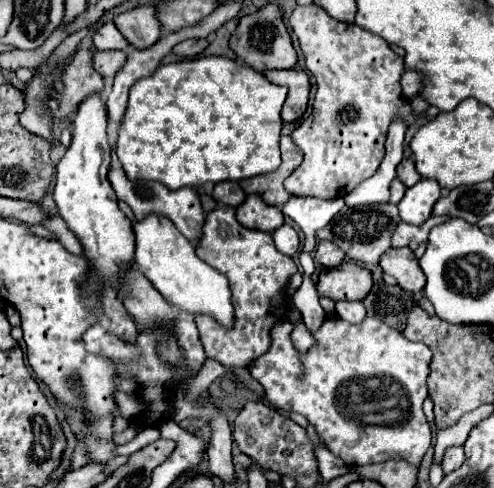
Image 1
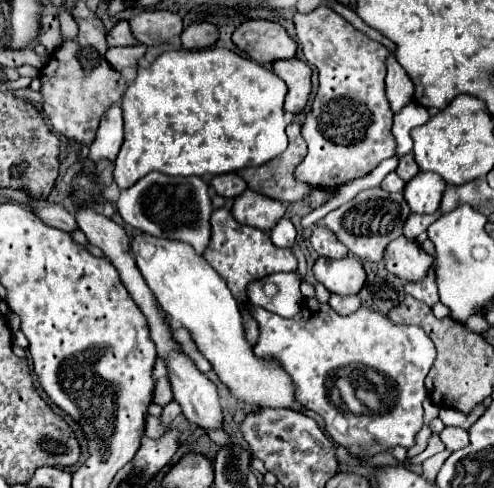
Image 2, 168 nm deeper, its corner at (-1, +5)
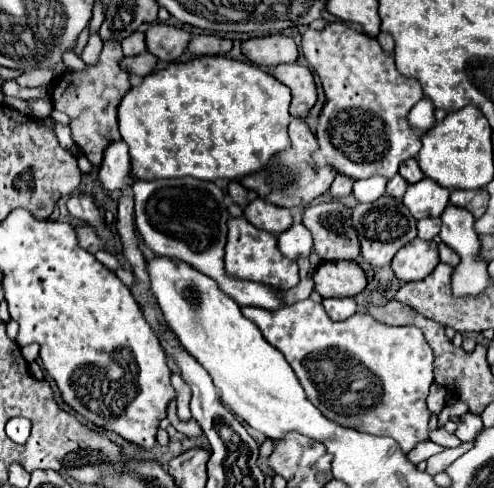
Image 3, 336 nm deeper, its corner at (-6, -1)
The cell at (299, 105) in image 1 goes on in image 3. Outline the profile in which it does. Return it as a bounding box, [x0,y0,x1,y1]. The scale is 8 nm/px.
[272,64,316,118]

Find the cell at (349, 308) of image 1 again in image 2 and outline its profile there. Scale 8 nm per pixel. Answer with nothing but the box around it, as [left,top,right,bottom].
[329,294,361,314]

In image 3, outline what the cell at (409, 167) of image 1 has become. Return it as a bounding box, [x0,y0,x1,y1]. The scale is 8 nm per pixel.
[400,158,424,184]

